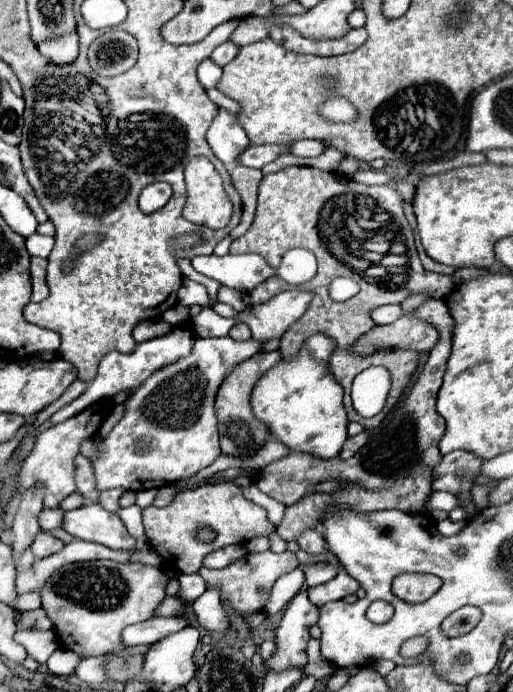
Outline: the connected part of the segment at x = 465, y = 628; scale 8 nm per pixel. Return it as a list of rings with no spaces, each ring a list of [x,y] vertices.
[[[465,606],[465,608],[459,608],[457,612],[453,612],[445,622],[443,622],[443,632],[447,636],[459,636],[459,634],[467,634],[481,618],[481,612],[477,608],[471,608],[471,606]]]

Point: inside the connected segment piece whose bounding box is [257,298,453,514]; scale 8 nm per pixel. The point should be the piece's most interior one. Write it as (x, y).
(394, 469)

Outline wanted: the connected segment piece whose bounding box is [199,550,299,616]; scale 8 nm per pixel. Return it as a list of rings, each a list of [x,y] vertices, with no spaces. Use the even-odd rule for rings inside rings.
[[[265,550],[265,552],[249,552],[241,560],[233,562],[233,566],[227,566],[227,568],[221,568],[221,570],[201,568],[199,574],[201,574],[201,578],[205,578],[207,590],[209,588],[219,588],[221,602],[231,606],[239,616],[243,616],[247,612],[263,610],[267,600],[269,600],[269,594],[271,594],[271,588],[273,588],[275,580],[279,576],[295,570],[297,566],[299,566],[299,560],[297,560],[297,556],[293,552],[275,554],[271,550]]]

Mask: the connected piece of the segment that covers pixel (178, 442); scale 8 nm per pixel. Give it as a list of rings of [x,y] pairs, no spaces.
[[[197,338],[191,354],[179,358],[177,362],[163,366],[157,374],[151,374],[141,386],[131,390],[131,394],[123,402],[123,418],[113,426],[113,430],[97,444],[99,454],[91,458],[91,466],[97,480],[97,490],[123,488],[123,490],[149,490],[161,488],[165,484],[175,484],[183,478],[195,476],[199,470],[211,466],[211,462],[221,454],[219,448],[219,432],[217,418],[213,410],[217,388],[223,378],[237,366],[239,362],[251,358],[263,348],[263,342],[251,338],[251,342],[233,342],[233,338]]]

